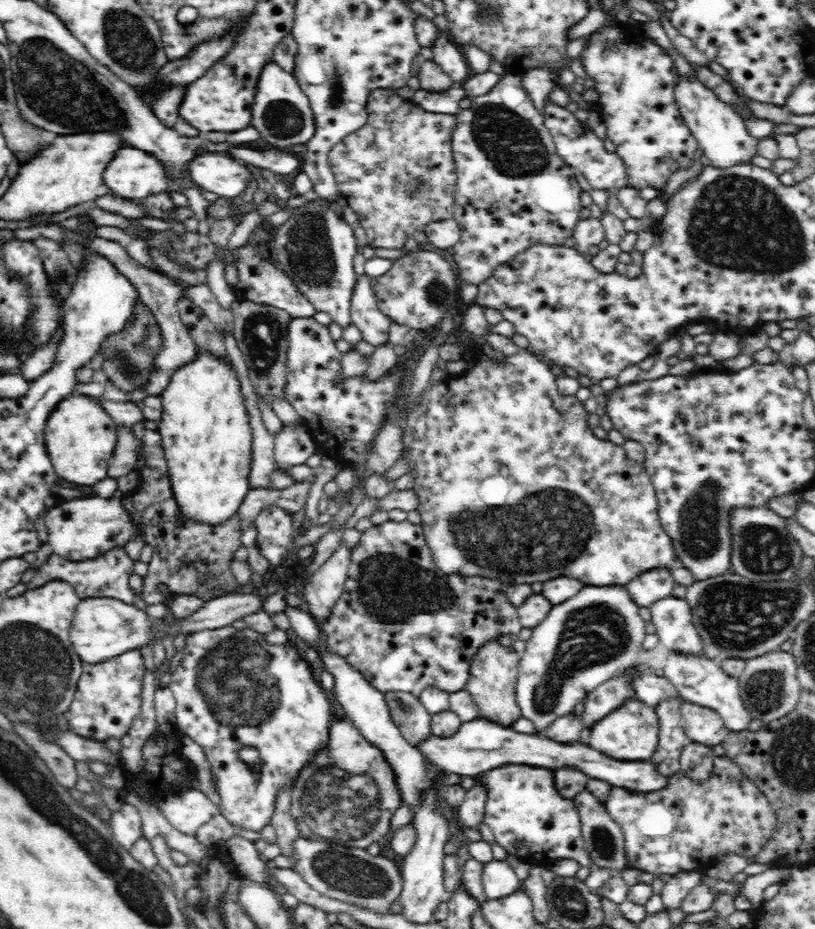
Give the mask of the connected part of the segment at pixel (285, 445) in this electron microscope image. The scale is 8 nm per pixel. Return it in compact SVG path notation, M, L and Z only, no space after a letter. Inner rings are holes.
M302 420L296 424L282 423L273 441L276 463L282 473L289 467L305 464L314 452L312 435Z

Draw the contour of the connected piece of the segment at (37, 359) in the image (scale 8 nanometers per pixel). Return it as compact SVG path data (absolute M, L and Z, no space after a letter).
M61 326L57 328L53 337L41 349L34 351L26 358L19 370L24 380L31 383L50 370L50 367L54 364L54 356L56 356L56 348L58 348L60 338L62 338Z

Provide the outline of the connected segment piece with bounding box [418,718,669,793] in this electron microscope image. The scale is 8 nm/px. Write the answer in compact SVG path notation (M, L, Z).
M482 718L462 723L456 734L450 737L440 738L432 735L428 738L428 742L420 743L418 750L428 761L438 765L444 772L454 772L454 774L473 778L484 771L508 763L518 763L518 765L542 767L551 771L562 766L574 766L589 777L606 781L613 787L638 793L664 789L669 779L660 774L649 760L620 761L620 759L610 758L608 755L597 752L595 748L587 746L583 740L572 744L559 743L541 734L520 733L520 731L512 730L511 726L500 725L500 723Z

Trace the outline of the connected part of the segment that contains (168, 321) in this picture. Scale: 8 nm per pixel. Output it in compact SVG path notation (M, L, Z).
M96 237L89 242L89 247L98 254L105 256L123 276L126 276L130 280L138 291L139 300L155 316L160 331L162 331L162 344L160 344L160 350L158 350L158 354L152 360L150 367L154 367L154 370L167 368L175 371L182 368L185 364L195 361L200 349L181 321L177 307L177 302L185 296L185 287L160 272L151 272L151 270L148 270L145 266L132 259L126 249L124 249L124 246L121 246L118 242Z

